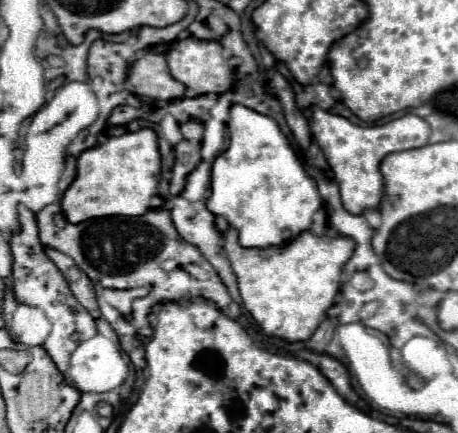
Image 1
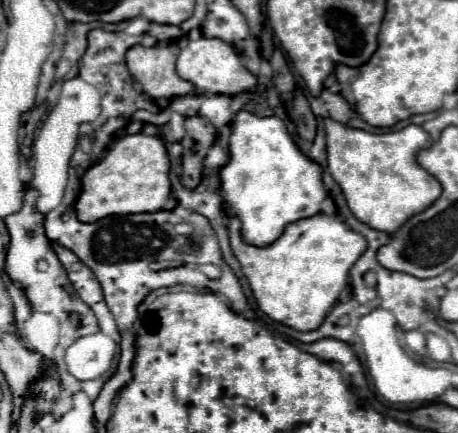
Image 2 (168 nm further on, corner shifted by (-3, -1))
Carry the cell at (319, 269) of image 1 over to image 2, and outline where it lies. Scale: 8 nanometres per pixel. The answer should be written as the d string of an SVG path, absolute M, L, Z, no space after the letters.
M324 213L290 223L284 229L284 233L280 235L280 239L268 247L254 247L254 245L244 243L244 239L240 235L238 217L230 219L228 233L230 233L232 251L242 265L242 271L250 283L250 289L254 293L258 307L274 321L284 323L296 331L314 331L320 327L320 323L324 321L328 311L338 301L342 290L348 286L348 273L350 273L354 261L366 251L366 239L360 233L352 231L338 215L324 215Z

